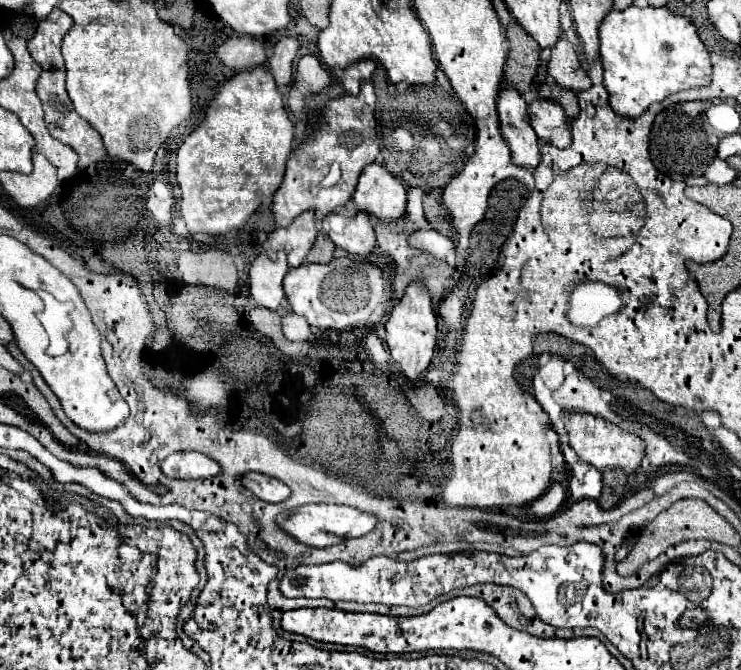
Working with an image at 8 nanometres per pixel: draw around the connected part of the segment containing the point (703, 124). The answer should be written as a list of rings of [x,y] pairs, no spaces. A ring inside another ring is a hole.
[[[709,101],[677,103],[661,111],[661,117],[655,117],[655,123],[651,129],[651,161],[661,173],[665,173],[667,177],[675,181],[685,181],[689,177],[701,177],[707,163],[717,155],[719,135],[707,123],[705,107],[709,107]]]

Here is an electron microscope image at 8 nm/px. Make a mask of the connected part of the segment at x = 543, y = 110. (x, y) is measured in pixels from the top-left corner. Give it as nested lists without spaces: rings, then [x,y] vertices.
[[[539,99],[527,107],[527,113],[539,139],[563,149],[571,145],[569,119],[557,101]]]

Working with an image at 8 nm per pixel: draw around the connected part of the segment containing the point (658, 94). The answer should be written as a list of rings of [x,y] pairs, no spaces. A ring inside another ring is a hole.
[[[635,5],[627,7],[625,11],[609,11],[599,27],[599,43],[603,53],[603,71],[605,71],[605,89],[609,93],[611,109],[627,119],[641,117],[653,103],[665,101],[667,97],[693,89],[705,87],[711,83],[713,67],[711,55],[703,41],[697,37],[697,29],[691,21],[675,13],[653,13],[647,9],[639,9]]]

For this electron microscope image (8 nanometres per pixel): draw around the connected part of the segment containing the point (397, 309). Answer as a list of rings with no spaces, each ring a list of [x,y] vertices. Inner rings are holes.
[[[413,281],[407,287],[405,295],[393,307],[385,323],[385,329],[387,329],[385,341],[387,341],[393,361],[399,363],[399,367],[405,371],[405,375],[411,381],[419,379],[421,373],[429,367],[435,353],[435,345],[437,345],[437,319],[431,307],[431,293],[423,281]]]

